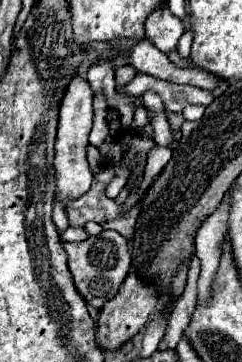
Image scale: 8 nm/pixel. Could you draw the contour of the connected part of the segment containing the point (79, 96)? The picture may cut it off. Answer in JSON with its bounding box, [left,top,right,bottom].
[54,73,92,205]

